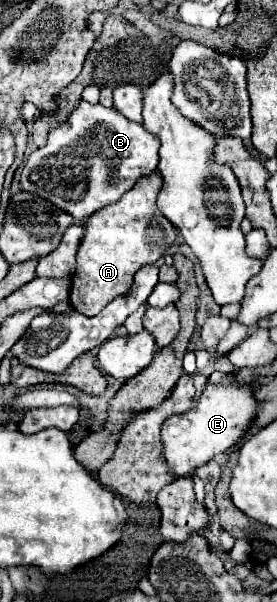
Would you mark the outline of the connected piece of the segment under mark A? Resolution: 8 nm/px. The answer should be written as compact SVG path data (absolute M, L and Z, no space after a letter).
M150 173L136 181L136 185L120 197L120 201L106 205L100 213L92 213L84 223L84 237L76 253L76 271L72 275L70 305L88 317L100 313L110 301L128 293L134 273L152 261L158 261L168 247L174 245L178 229L158 211L156 197L162 187L162 177Z

